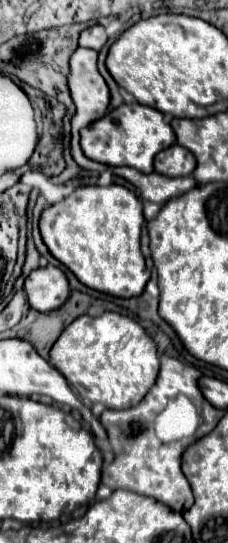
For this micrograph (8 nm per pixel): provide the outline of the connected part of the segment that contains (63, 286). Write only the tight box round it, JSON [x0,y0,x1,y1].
[25,265,69,313]

